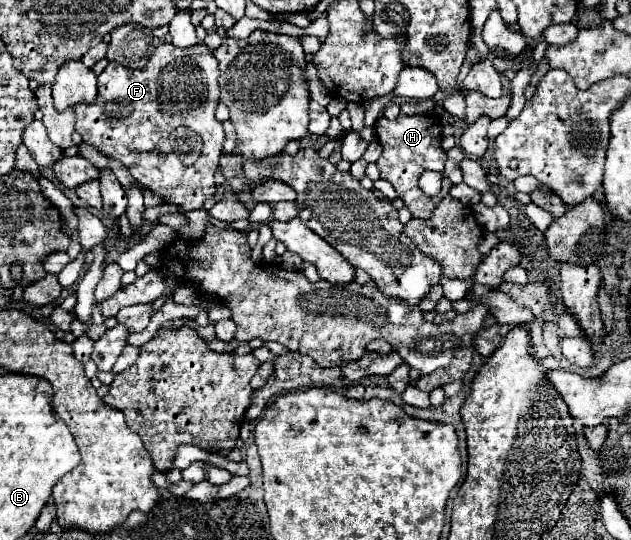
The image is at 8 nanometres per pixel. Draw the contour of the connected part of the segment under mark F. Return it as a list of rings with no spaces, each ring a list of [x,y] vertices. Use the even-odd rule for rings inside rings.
[[[160,43],[152,55],[152,59],[146,63],[144,69],[128,69],[120,63],[108,63],[108,67],[98,75],[98,99],[94,103],[78,103],[74,107],[76,111],[76,131],[82,135],[84,143],[94,145],[100,153],[104,153],[110,159],[120,161],[128,167],[130,175],[152,193],[158,193],[166,203],[178,205],[182,211],[194,211],[204,205],[206,199],[214,197],[216,183],[214,173],[218,169],[218,159],[222,155],[222,141],[224,141],[224,129],[222,123],[214,117],[220,89],[218,89],[218,61],[214,59],[210,47],[206,43],[198,43],[194,47],[178,49],[172,43]],[[176,127],[188,127],[196,131],[202,141],[202,153],[198,161],[190,167],[186,167],[174,151],[168,147],[168,135]],[[158,153],[166,153],[166,159],[160,161]]]

